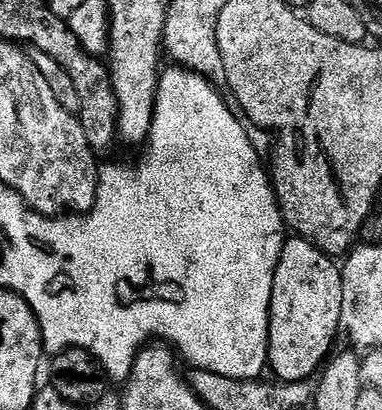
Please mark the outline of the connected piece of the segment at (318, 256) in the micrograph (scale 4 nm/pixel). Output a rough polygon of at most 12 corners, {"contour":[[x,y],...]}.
{"contour":[[316,242],[285,245],[280,381],[314,377],[347,314],[347,278]]}

